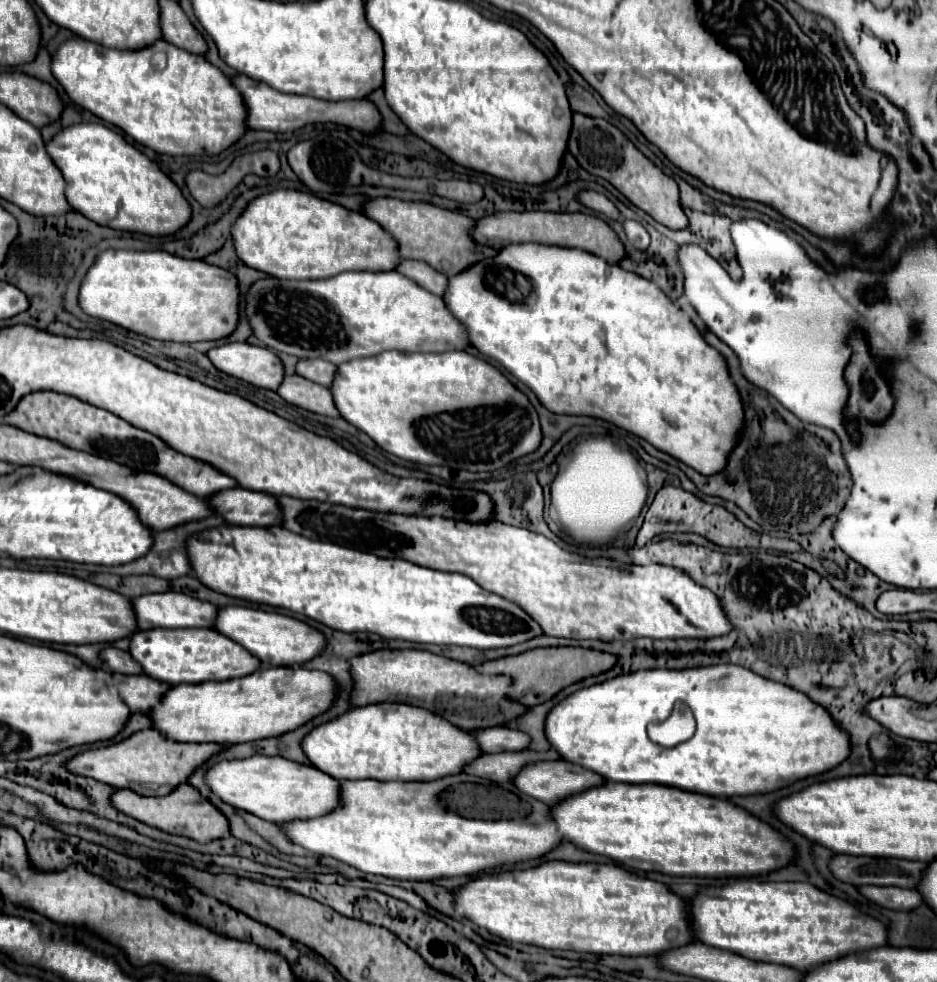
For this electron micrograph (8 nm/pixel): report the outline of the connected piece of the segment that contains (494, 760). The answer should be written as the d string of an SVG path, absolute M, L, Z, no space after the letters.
M555 750L549 752L501 752L501 754L479 754L475 760L463 766L463 772L471 772L473 776L483 776L487 780L495 782L509 782L515 772L519 772L519 766L527 762L537 760L557 760L559 754Z

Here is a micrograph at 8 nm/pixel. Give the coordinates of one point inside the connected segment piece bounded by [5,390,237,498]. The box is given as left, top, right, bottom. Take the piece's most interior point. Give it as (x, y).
(79, 425)

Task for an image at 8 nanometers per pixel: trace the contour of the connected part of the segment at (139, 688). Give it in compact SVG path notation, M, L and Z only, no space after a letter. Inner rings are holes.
M119 674L117 694L133 712L147 712L147 708L169 688L169 684L153 680L145 674Z

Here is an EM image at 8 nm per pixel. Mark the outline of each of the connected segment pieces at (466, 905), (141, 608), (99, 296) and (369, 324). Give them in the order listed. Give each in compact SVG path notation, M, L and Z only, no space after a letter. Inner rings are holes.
M551 860L551 862L543 862L539 866L527 868L527 870L507 870L507 872L483 872L477 878L469 880L463 886L453 888L453 904L459 910L459 914L467 920L471 920L473 924L477 924L479 928L489 930L491 934L503 938L503 940L511 940L511 942L523 942L523 944L533 944L533 946L541 946L547 950L575 950L575 952L589 952L589 954L623 954L623 956L653 956L655 952L663 952L669 948L679 948L683 944L693 942L691 940L691 926L687 928L687 912L685 912L685 904L679 896L671 894L667 890L665 884L661 882L653 882L649 878L639 878L633 872L627 872L615 864L573 864L573 862L561 862L561 860Z
M163 592L145 594L131 600L139 630L149 628L211 628L215 606L197 598Z
M103 250L87 270L79 286L79 306L85 314L123 326L125 330L171 342L219 340L229 336L237 326L237 278L231 272L211 266L203 260L187 260L163 250Z
M343 272L321 280L255 280L245 294L245 316L253 334L271 350L293 354L297 358L323 358L341 364L359 356L375 356L385 350L403 352L445 352L463 350L467 334L453 314L445 308L441 296L423 290L403 274L389 272Z

